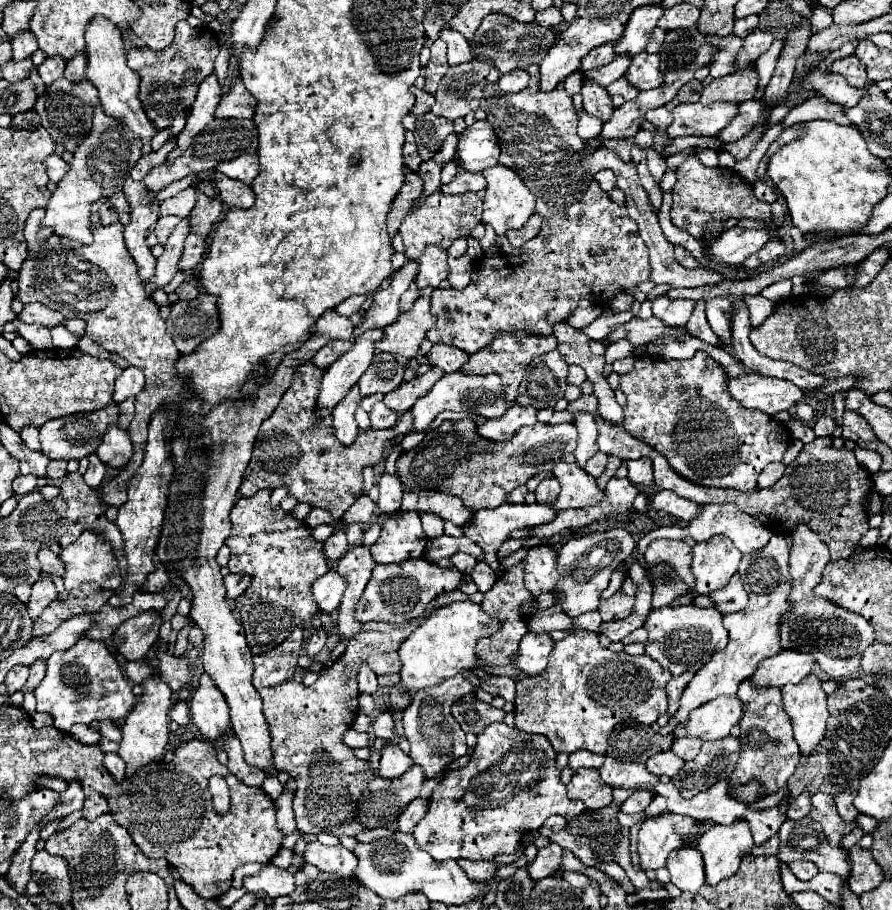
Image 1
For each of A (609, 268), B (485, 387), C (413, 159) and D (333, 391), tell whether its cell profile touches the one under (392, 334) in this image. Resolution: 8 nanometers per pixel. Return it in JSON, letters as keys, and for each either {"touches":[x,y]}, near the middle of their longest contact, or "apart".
{"A":{"touches":[433,315]},"B":"apart","C":"apart","D":{"touches":[380,339]}}

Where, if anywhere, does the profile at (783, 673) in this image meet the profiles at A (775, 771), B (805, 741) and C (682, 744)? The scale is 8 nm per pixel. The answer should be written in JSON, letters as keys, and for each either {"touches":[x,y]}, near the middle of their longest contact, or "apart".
{"A":{"touches":[764,685]},"B":{"touches":[797,682]},"C":"apart"}

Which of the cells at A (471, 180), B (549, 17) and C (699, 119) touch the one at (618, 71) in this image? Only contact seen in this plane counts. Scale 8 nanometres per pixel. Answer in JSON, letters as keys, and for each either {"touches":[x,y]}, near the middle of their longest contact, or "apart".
{"A":"apart","B":"apart","C":"apart"}

